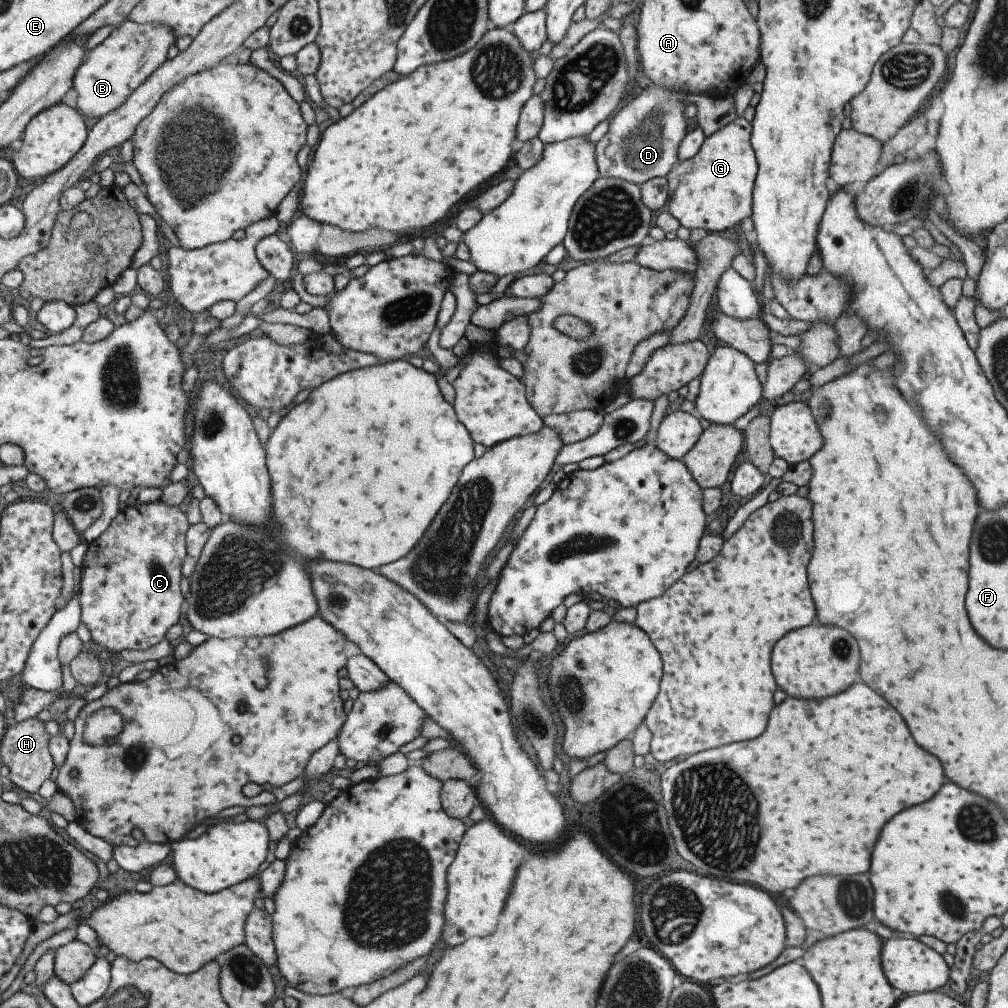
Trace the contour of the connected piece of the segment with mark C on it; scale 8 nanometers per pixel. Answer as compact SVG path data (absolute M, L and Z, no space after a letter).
M161 499L152 503L137 503L135 506L128 506L124 511L118 513L117 518L113 520L111 526L107 530L94 540L88 543L88 551L85 562L81 569L81 581L80 581L80 603L81 603L81 616L82 622L86 625L91 634L91 638L98 646L103 646L108 649L109 652L123 652L123 650L145 650L145 648L151 648L155 644L159 644L171 626L180 623L182 619L181 612L183 612L183 594L181 594L181 577L182 566L186 561L188 555L187 537L190 531L191 525L187 520L187 514L185 508L177 505L167 504Z

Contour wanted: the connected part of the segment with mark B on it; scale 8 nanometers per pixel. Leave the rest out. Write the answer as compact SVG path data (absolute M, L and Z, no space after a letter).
M127 19L114 28L111 36L89 52L87 62L79 67L74 78L77 104L83 114L103 118L116 111L127 99L167 62L167 52L175 44L174 28L166 24L145 23Z

